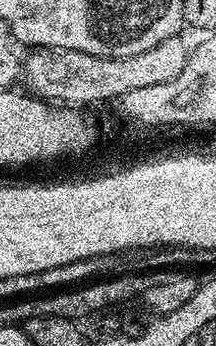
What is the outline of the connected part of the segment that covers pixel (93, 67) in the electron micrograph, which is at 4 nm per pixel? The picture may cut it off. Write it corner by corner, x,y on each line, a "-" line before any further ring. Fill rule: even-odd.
182,36
160,40
156,48
148,52
136,52
136,56
105,58
92,56
88,52
71,50
43,50
30,52
24,58
24,82
31,86
37,97
54,104
65,104
75,108
88,108
92,102
113,103
124,92
133,92
135,88
144,88
151,84
164,84
184,70
184,64
190,58
191,47
186,46

